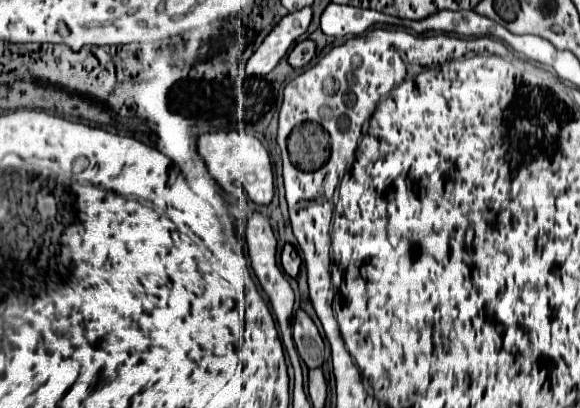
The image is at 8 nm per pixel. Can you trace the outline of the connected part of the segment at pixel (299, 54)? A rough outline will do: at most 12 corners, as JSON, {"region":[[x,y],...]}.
{"region":[[312,39],[300,41],[288,55],[294,69],[308,65],[316,55]]}

